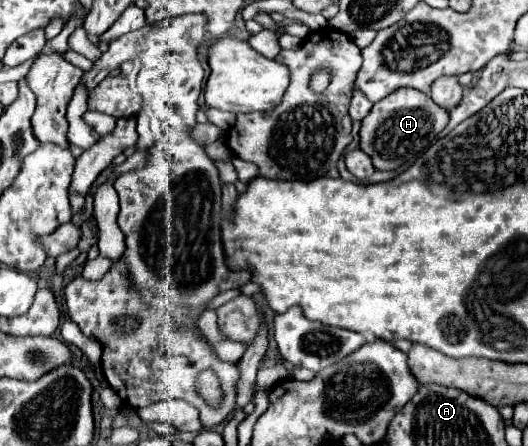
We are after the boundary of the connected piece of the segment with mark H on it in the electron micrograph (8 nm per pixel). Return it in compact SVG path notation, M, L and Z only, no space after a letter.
M397 89L385 99L377 101L361 125L361 151L365 151L373 167L379 171L395 171L401 165L419 157L433 139L449 123L449 113L435 105L425 93L417 89Z

